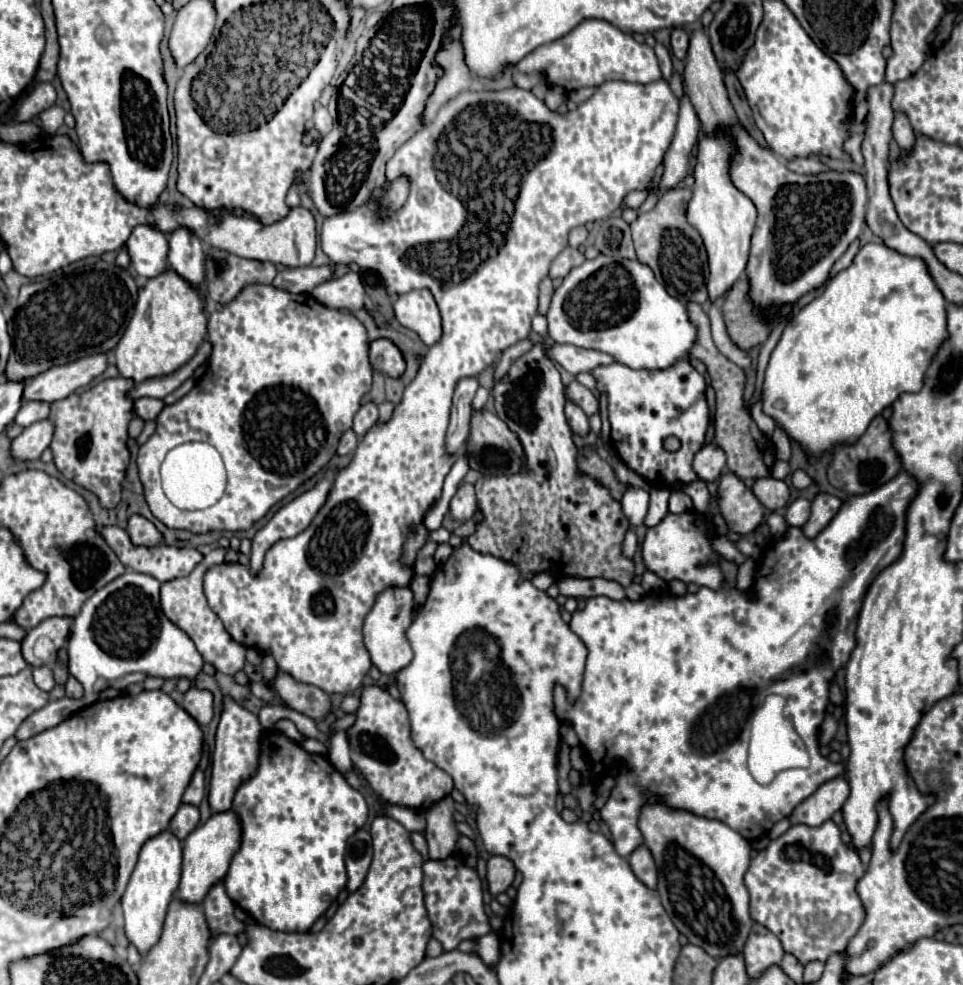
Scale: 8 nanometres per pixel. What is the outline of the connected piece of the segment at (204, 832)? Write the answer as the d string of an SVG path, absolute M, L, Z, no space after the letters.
M233 811L227 813L215 813L205 825L197 827L189 833L189 837L183 841L183 871L181 881L177 889L177 899L183 903L201 903L207 895L207 889L215 885L215 881L221 881L229 869L233 853L241 845L241 825Z

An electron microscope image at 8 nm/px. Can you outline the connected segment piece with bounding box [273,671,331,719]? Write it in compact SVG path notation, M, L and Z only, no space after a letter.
M279 671L277 679L273 681L273 687L287 707L305 713L311 719L321 719L331 709L331 699L325 691L313 685L297 683L293 677L289 677L283 671Z

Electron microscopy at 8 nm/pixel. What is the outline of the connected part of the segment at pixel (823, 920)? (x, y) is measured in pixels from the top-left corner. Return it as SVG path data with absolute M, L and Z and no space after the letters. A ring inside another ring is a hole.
M831 819L819 827L791 825L789 831L785 831L781 837L771 841L769 847L757 853L757 857L751 861L749 871L745 873L745 885L751 895L751 917L753 921L765 925L771 933L775 933L781 939L783 949L795 955L801 963L809 963L815 959L827 961L831 953L845 951L849 939L857 933L865 919L863 903L855 891L855 885L863 877L863 873L865 869L859 855L841 841L841 831ZM809 917L815 917L823 925L823 933L819 937L807 935L805 929Z

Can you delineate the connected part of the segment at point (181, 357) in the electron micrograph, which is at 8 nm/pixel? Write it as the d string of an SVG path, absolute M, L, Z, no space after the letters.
M173 269L141 283L133 317L115 349L117 369L137 383L177 371L185 365L207 337L207 295L193 287Z

